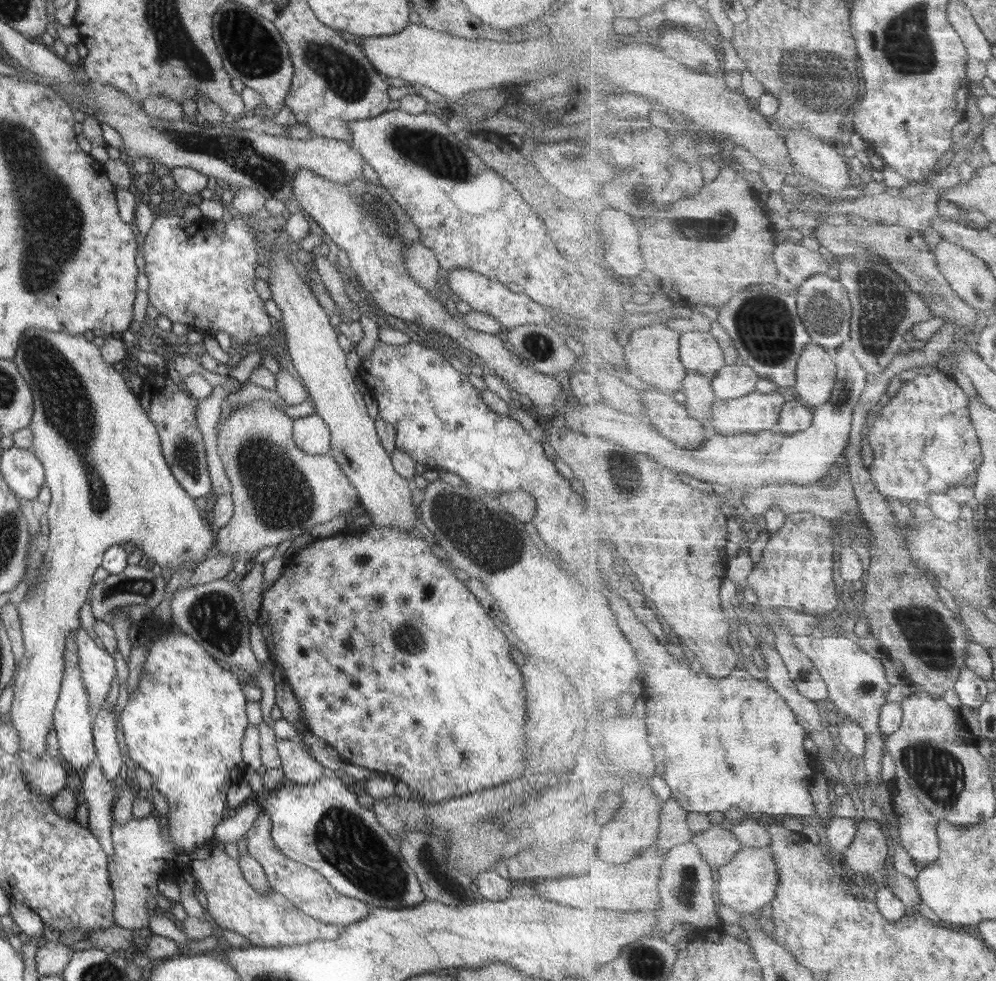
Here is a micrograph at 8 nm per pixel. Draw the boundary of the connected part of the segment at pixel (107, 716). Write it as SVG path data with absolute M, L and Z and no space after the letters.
M105 704L94 713L92 739L96 752L95 762L100 764L103 774L113 783L121 764L126 761L117 747L118 722L115 721L113 711L108 711Z

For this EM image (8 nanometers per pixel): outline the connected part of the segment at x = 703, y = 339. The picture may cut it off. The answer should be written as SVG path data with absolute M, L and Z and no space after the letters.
M682 326L681 361L687 371L697 371L714 379L726 366L720 340L712 332L691 331Z

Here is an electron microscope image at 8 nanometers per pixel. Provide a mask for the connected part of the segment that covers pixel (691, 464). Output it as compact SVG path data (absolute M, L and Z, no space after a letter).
M849 344L835 350L833 360L837 366L837 380L832 398L829 402L814 408L812 425L801 432L784 434L774 429L757 434L731 436L711 432L709 438L699 448L684 449L662 435L660 431L653 430L647 422L633 418L621 410L611 410L609 404L583 406L581 432L589 436L597 434L621 446L627 446L629 450L649 454L675 473L687 474L697 481L709 484L723 484L719 488L726 492L759 488L769 484L817 485L833 479L836 474L836 462L840 459L845 442L849 440L851 434L853 408L857 406L867 386L867 375L869 375Z

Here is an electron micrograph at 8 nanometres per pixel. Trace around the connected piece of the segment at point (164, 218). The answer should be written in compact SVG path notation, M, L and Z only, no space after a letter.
M169 213L155 216L150 229L144 236L143 262L144 273L148 278L148 303L165 315L171 323L184 324L190 330L201 332L204 336L214 337L219 332L225 332L229 336L229 345L240 350L249 347L249 339L255 336L263 348L264 340L271 330L270 320L263 301L259 299L253 289L255 282L255 267L257 266L257 248L255 240L259 238L266 241L263 232L248 219L225 220L220 226L211 228L205 217L188 223L181 215Z

